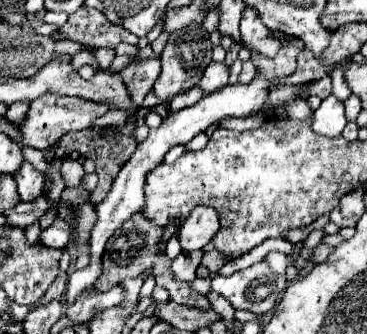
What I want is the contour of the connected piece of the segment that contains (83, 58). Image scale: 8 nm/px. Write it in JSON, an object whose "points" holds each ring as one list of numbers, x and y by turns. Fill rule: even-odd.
{"points":[[83,50,73,56,71,66,74,71,78,71,84,65,92,65,95,70,99,69,98,63,93,63,93,50,92,53,89,50]]}

